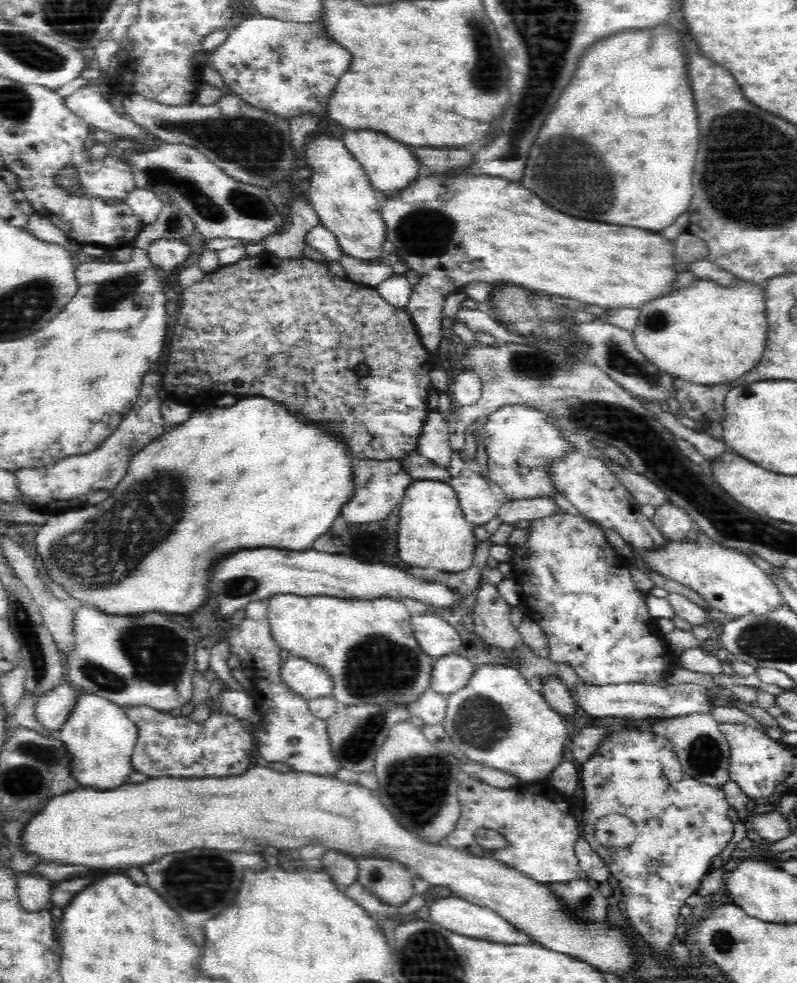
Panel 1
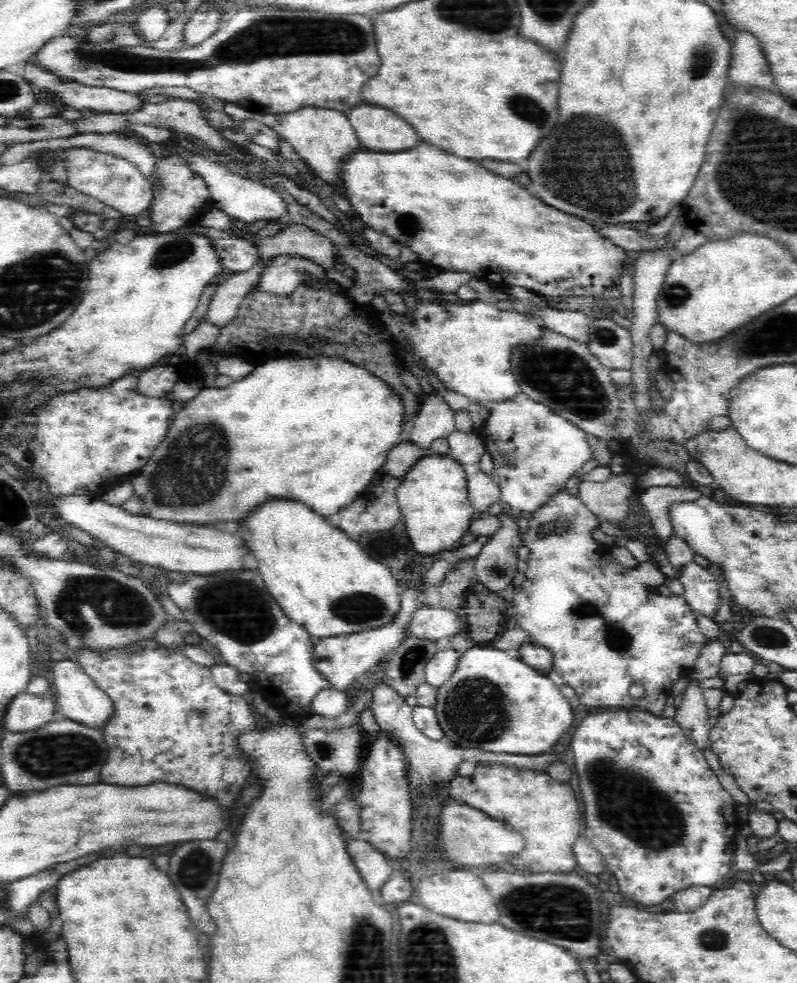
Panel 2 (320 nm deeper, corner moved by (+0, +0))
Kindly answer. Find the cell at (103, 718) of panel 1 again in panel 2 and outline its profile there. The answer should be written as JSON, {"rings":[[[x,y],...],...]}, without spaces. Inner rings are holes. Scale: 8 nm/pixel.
{"rings":[[[74,658],[56,662],[51,667],[57,701],[60,704],[58,712],[62,712],[63,716],[73,721],[78,721],[94,729],[104,730],[107,722],[115,716],[112,699],[93,681],[92,677],[84,672]]]}

